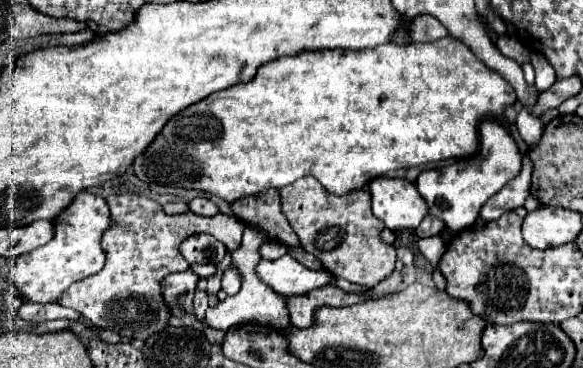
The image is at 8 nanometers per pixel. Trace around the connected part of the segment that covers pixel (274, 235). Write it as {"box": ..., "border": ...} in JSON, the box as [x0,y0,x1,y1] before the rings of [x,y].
{"box":[234,189,298,247],"border":[[[268,189],[258,197],[246,197],[234,203],[234,215],[248,225],[260,227],[272,241],[280,241],[286,247],[298,247],[298,237],[280,211],[280,195],[276,189]]]}

